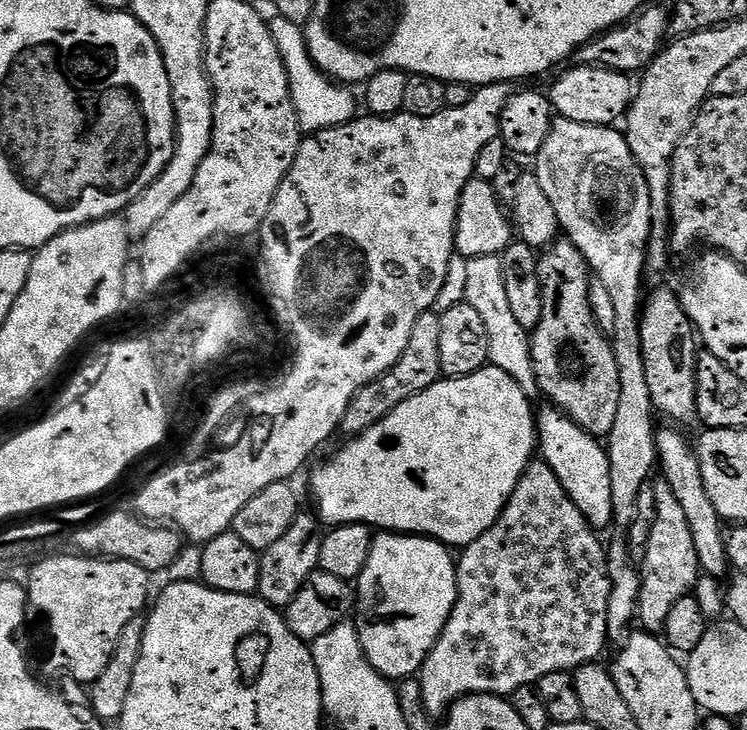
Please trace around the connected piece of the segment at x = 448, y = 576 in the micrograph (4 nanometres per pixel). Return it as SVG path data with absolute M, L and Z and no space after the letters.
M381 531L373 539L370 558L366 558L366 570L355 581L356 607L354 623L364 656L387 680L399 682L407 676L415 677L423 666L430 650L438 642L442 630L452 613L456 601L456 566L453 553L438 540L426 536L409 536Z

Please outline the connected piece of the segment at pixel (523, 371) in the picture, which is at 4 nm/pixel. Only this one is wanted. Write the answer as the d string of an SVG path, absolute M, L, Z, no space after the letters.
M483 256L468 261L466 292L463 303L474 306L486 322L486 334L490 342L490 354L488 355L491 367L502 370L518 382L522 394L529 398L541 395L540 387L534 374L534 358L532 357L532 341L529 329L524 328L514 318L510 311L510 301L506 295L506 282L502 279L502 262L499 256Z

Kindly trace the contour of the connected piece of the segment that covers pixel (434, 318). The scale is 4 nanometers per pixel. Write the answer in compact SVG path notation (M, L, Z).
M435 311L422 314L422 318L418 318L418 322L414 322L414 331L410 333L410 342L406 342L406 350L402 354L402 358L398 358L398 362L394 362L394 366L389 372L382 374L374 382L362 386L362 390L358 390L358 394L354 394L350 406L346 406L346 414L340 423L340 432L343 435L346 434L345 437L351 438L370 430L370 426L382 422L382 418L386 418L386 414L390 414L390 410L402 406L402 402L406 402L406 398L414 398L414 394L422 394L422 390L434 386L442 378L440 371L442 366L441 330L442 322Z

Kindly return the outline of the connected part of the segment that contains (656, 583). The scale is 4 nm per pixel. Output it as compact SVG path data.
M662 478L655 481L654 502L656 510L652 517L650 538L644 548L644 559L638 564L640 597L636 607L636 620L643 631L660 634L666 626L666 618L670 618L670 609L678 603L678 598L689 595L695 589L702 569L698 553L694 551L694 537L690 534L686 513L678 503L674 490L670 490L670 486Z

